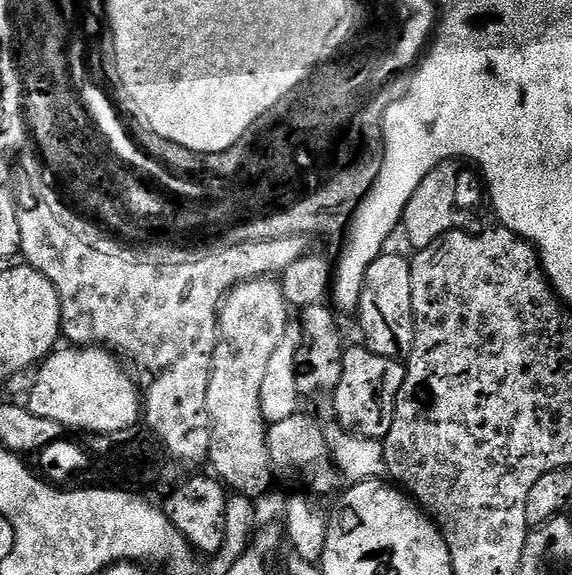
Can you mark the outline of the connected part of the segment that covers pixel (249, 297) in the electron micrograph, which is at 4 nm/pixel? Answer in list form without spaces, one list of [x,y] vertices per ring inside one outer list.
[[[258,278],[255,280],[242,280],[237,284],[221,301],[221,311],[217,313],[217,345],[215,346],[215,354],[213,355],[213,365],[211,366],[211,382],[207,386],[207,414],[209,415],[209,458],[208,467],[215,473],[218,480],[225,485],[226,489],[232,490],[238,496],[248,496],[250,498],[258,498],[269,488],[269,483],[275,480],[273,465],[269,463],[269,451],[267,450],[267,425],[261,407],[259,406],[259,390],[263,387],[263,378],[267,375],[267,362],[271,362],[271,353],[279,346],[279,342],[283,342],[285,332],[291,326],[291,309],[285,303],[283,294],[281,293],[280,283],[273,278]]]

